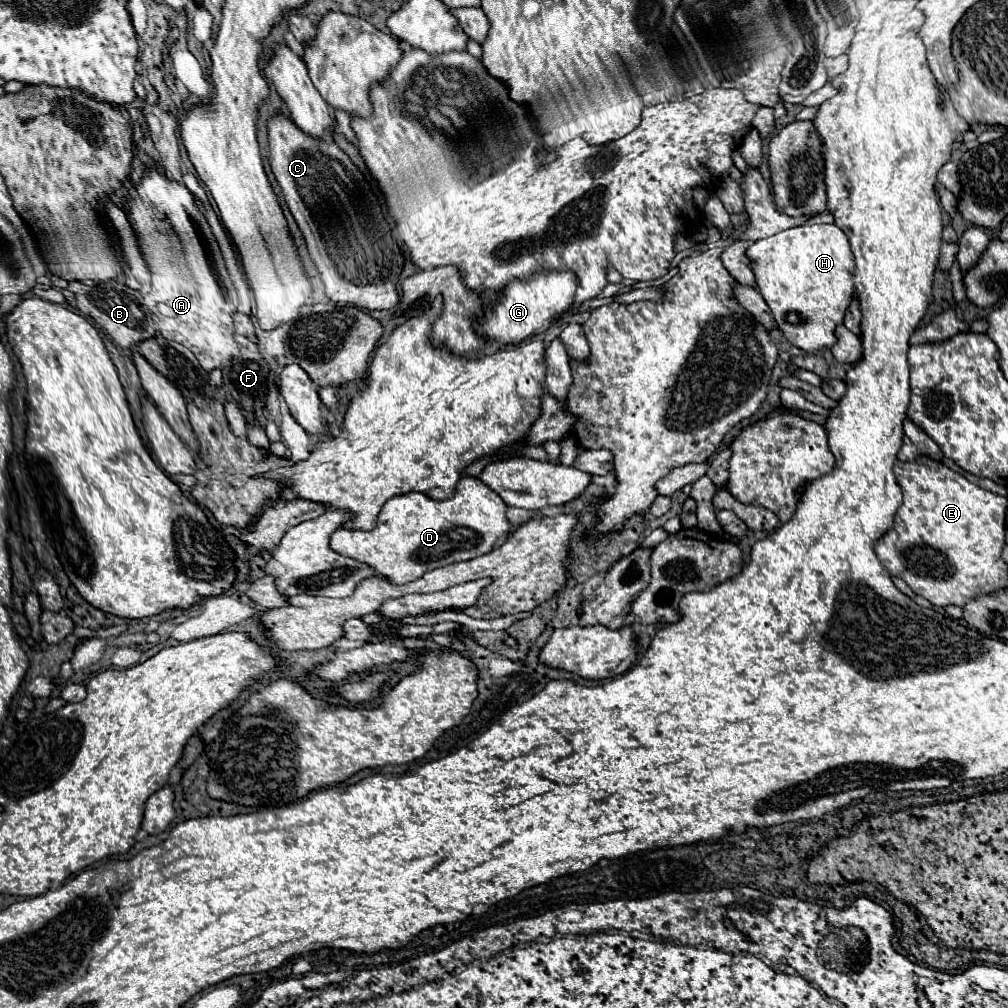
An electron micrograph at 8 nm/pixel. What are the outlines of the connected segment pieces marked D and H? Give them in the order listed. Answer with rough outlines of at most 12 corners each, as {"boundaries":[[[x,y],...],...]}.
{"boundaries":[[[479,478],[393,496],[331,548],[407,584],[491,552],[511,530]],[[803,224],[747,256],[787,340],[831,348],[855,258],[837,224]]]}

